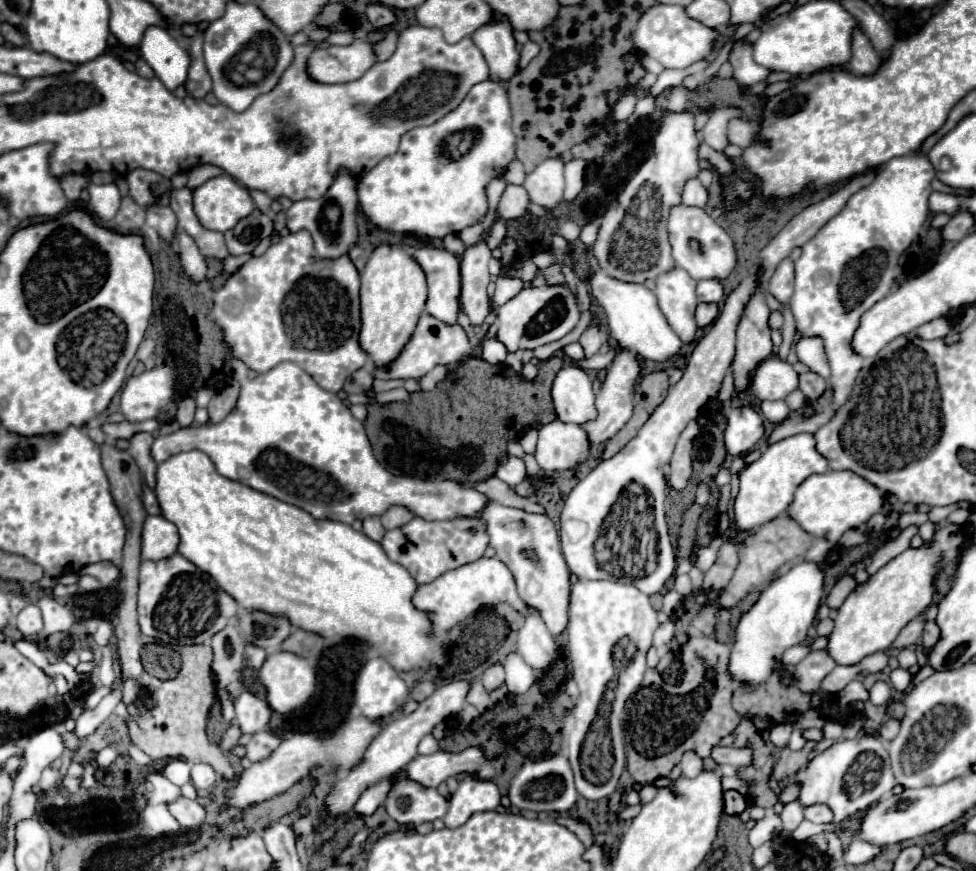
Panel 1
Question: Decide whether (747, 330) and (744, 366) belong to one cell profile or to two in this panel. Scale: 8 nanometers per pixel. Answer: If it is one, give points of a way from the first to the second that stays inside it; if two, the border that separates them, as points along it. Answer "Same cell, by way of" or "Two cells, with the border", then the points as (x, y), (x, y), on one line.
Same cell, by way of (751, 349)

